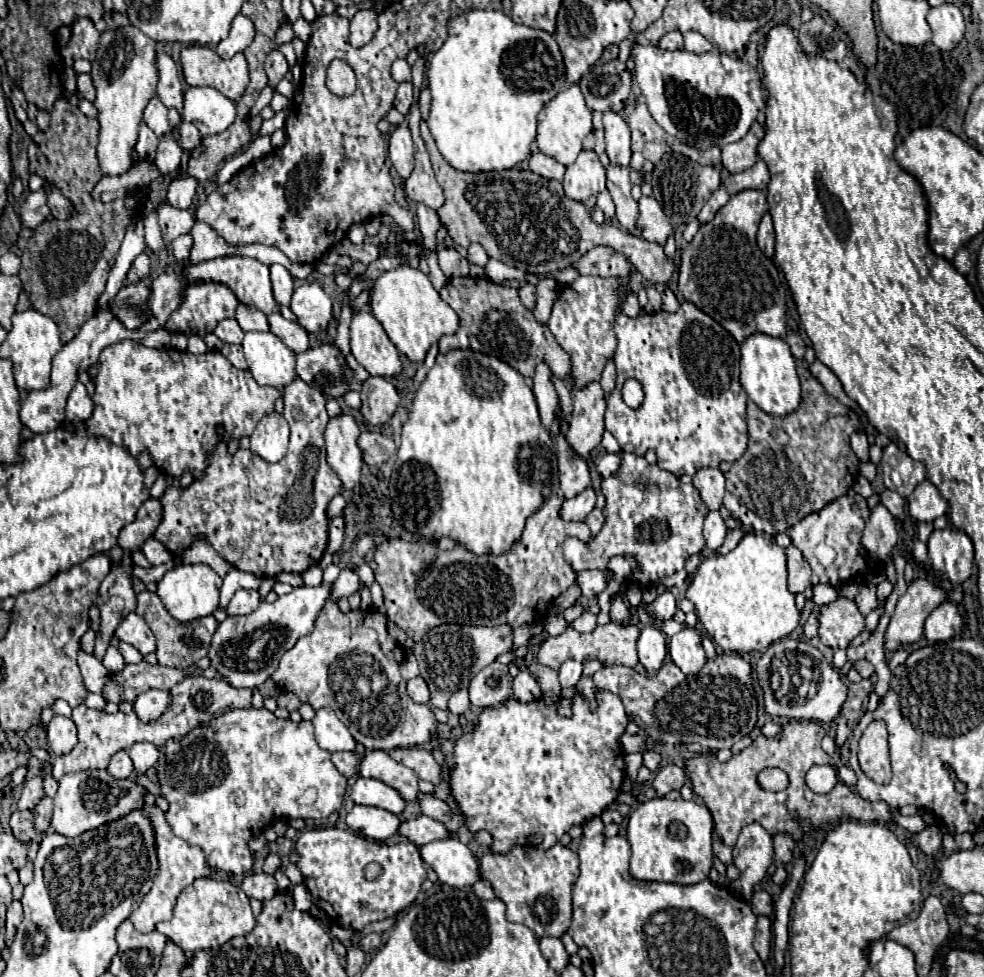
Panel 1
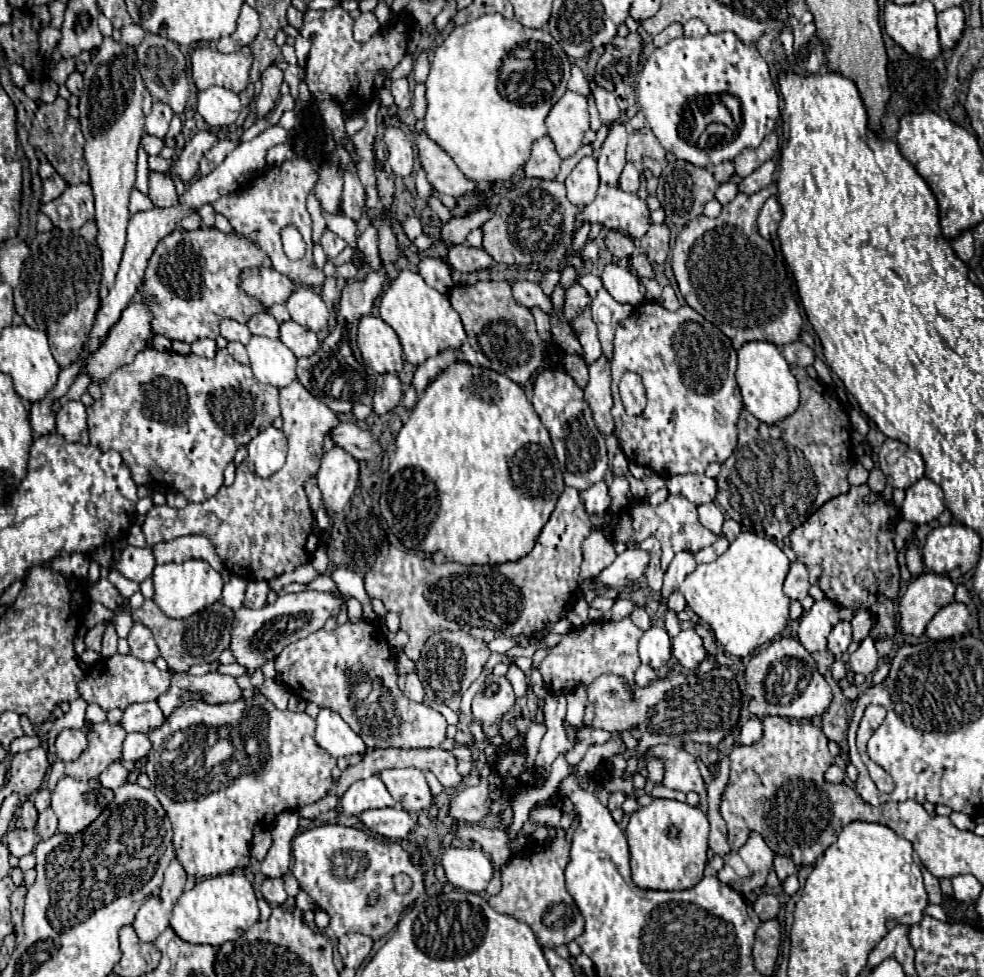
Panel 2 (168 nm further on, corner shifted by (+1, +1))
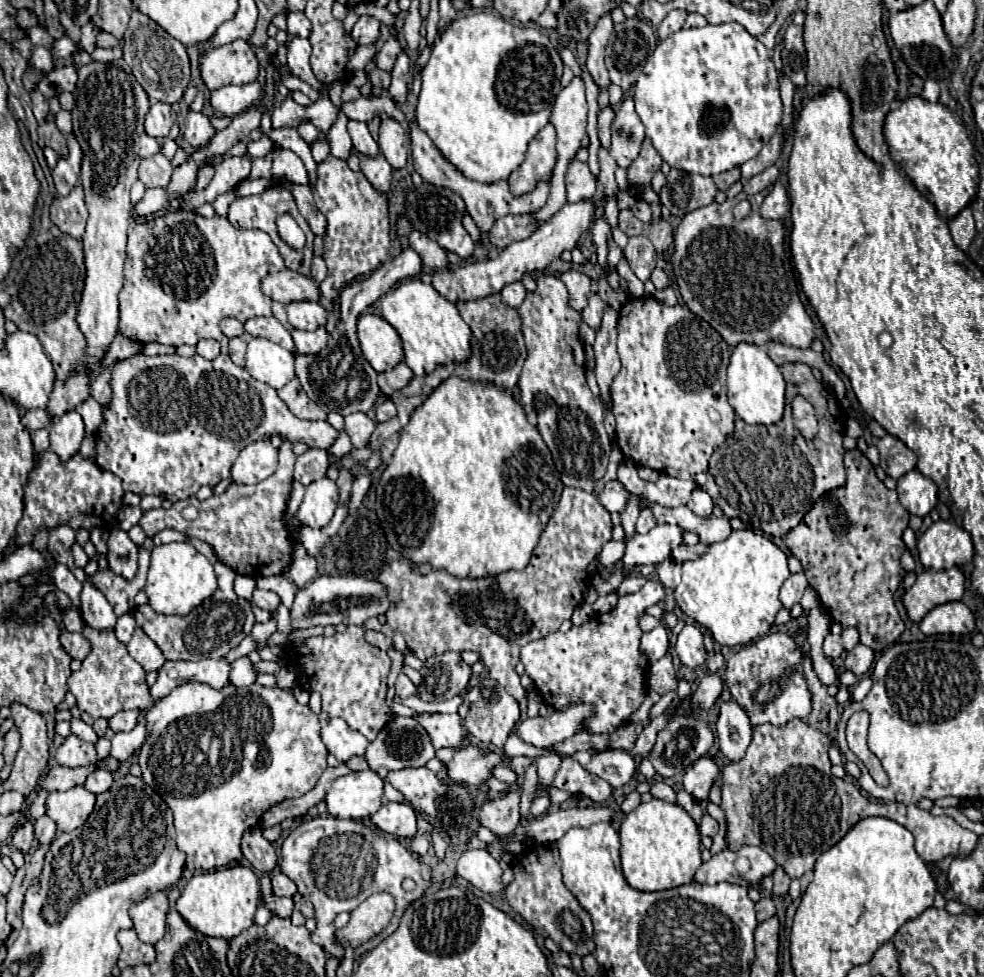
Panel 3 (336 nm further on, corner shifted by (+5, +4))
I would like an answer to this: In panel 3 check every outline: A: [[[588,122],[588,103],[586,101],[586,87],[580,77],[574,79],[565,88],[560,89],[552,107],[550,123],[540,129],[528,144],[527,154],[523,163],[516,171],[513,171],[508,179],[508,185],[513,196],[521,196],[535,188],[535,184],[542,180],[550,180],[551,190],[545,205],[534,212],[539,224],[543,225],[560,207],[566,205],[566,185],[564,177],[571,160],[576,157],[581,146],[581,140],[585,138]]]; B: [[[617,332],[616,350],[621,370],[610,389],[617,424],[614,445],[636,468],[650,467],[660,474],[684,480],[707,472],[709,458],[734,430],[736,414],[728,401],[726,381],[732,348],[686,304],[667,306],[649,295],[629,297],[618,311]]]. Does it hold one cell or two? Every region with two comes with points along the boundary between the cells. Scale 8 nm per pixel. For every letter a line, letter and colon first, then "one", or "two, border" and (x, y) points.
A: two, border (550, 122), (555, 132), (555, 150), (557, 154), (557, 160), (552, 169), (550, 180)
B: one

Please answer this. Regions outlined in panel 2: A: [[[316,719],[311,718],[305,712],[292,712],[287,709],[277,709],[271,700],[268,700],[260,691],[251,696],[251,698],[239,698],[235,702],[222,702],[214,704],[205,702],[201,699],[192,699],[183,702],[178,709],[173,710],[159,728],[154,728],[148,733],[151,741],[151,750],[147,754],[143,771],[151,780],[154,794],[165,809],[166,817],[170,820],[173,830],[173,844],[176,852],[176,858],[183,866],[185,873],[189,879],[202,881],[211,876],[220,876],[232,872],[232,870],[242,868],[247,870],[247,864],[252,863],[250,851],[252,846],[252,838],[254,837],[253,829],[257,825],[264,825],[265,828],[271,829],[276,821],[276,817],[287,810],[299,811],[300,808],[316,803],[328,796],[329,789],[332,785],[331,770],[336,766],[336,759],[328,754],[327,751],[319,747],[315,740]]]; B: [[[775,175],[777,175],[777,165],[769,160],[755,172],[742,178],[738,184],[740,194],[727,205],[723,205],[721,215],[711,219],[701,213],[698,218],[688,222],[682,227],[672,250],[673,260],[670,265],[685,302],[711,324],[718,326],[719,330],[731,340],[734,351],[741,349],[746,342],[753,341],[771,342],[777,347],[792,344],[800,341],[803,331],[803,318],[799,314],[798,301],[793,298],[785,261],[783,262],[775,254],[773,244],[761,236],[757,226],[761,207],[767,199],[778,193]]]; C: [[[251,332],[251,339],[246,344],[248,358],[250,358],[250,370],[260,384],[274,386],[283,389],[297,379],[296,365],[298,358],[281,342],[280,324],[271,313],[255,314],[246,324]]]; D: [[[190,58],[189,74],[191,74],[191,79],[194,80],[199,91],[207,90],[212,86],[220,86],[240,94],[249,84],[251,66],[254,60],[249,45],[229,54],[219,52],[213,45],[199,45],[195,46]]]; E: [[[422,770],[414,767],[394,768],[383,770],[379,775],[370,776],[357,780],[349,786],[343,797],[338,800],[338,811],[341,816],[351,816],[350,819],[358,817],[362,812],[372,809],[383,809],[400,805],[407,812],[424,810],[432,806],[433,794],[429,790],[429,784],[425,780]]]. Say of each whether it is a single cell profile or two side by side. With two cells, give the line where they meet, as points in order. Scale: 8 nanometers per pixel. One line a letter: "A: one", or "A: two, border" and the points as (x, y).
A: one
B: two, border (774, 179), (769, 185), (762, 187), (755, 193), (740, 193)
C: two, border (252, 335), (264, 335), (279, 339)
D: one
E: two, border (378, 775), (387, 790), (398, 804)

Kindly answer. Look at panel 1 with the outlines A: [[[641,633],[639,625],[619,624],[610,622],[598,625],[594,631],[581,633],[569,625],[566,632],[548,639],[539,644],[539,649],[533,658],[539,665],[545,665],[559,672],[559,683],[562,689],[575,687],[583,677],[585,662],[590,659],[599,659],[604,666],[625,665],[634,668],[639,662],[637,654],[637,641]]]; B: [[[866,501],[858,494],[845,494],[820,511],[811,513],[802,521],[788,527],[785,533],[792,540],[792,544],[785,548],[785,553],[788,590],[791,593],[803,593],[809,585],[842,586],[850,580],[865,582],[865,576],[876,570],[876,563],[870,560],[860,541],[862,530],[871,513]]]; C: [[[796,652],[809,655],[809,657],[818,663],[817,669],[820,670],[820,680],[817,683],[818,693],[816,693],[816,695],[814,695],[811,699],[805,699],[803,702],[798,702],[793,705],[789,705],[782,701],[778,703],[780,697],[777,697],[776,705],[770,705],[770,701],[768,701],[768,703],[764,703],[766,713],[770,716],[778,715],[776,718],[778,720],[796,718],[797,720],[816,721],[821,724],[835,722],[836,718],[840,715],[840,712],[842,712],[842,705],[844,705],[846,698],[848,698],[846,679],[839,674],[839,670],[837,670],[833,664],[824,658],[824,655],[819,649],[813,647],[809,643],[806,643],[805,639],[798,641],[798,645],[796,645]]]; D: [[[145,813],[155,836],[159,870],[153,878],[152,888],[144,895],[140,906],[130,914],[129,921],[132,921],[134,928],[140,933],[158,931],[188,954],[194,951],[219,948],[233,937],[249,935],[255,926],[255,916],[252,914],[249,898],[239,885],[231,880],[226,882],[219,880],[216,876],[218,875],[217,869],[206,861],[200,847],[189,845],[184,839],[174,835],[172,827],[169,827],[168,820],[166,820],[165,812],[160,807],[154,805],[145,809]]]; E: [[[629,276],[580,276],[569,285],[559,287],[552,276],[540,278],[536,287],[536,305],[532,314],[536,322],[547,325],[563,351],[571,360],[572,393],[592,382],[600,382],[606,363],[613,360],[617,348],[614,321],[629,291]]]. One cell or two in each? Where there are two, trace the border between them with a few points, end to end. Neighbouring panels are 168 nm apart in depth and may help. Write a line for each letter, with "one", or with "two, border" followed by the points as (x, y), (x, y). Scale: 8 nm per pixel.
A: two, border (585, 661), (569, 657), (559, 667), (559, 671)
B: two, border (791, 544), (801, 552), (809, 564), (811, 584)
C: one
D: two, border (216, 876), (198, 877), (188, 884), (177, 895), (169, 920), (159, 922), (155, 930)
E: two, border (560, 287), (551, 306), (547, 324)

